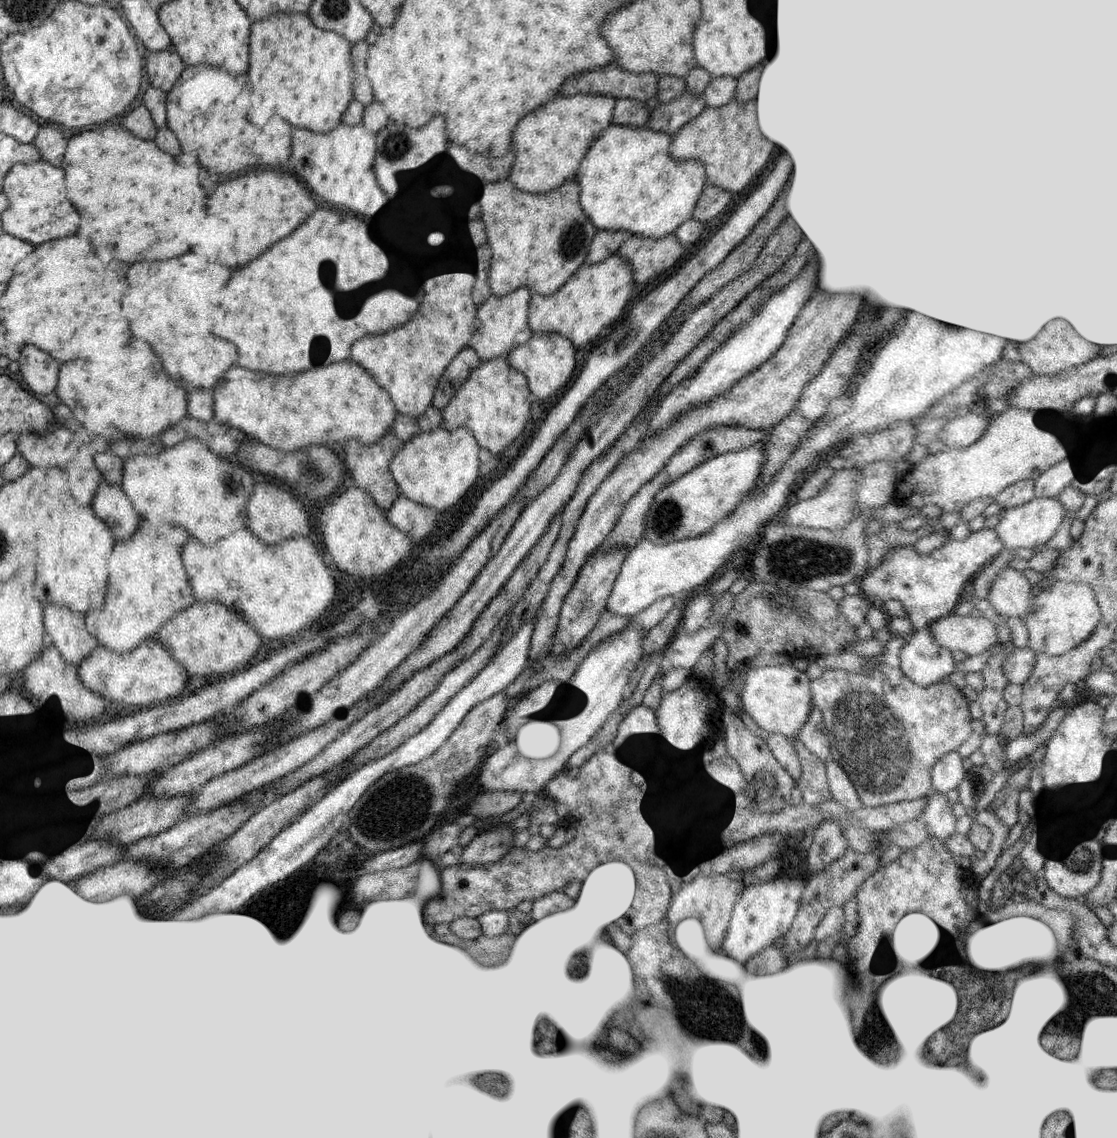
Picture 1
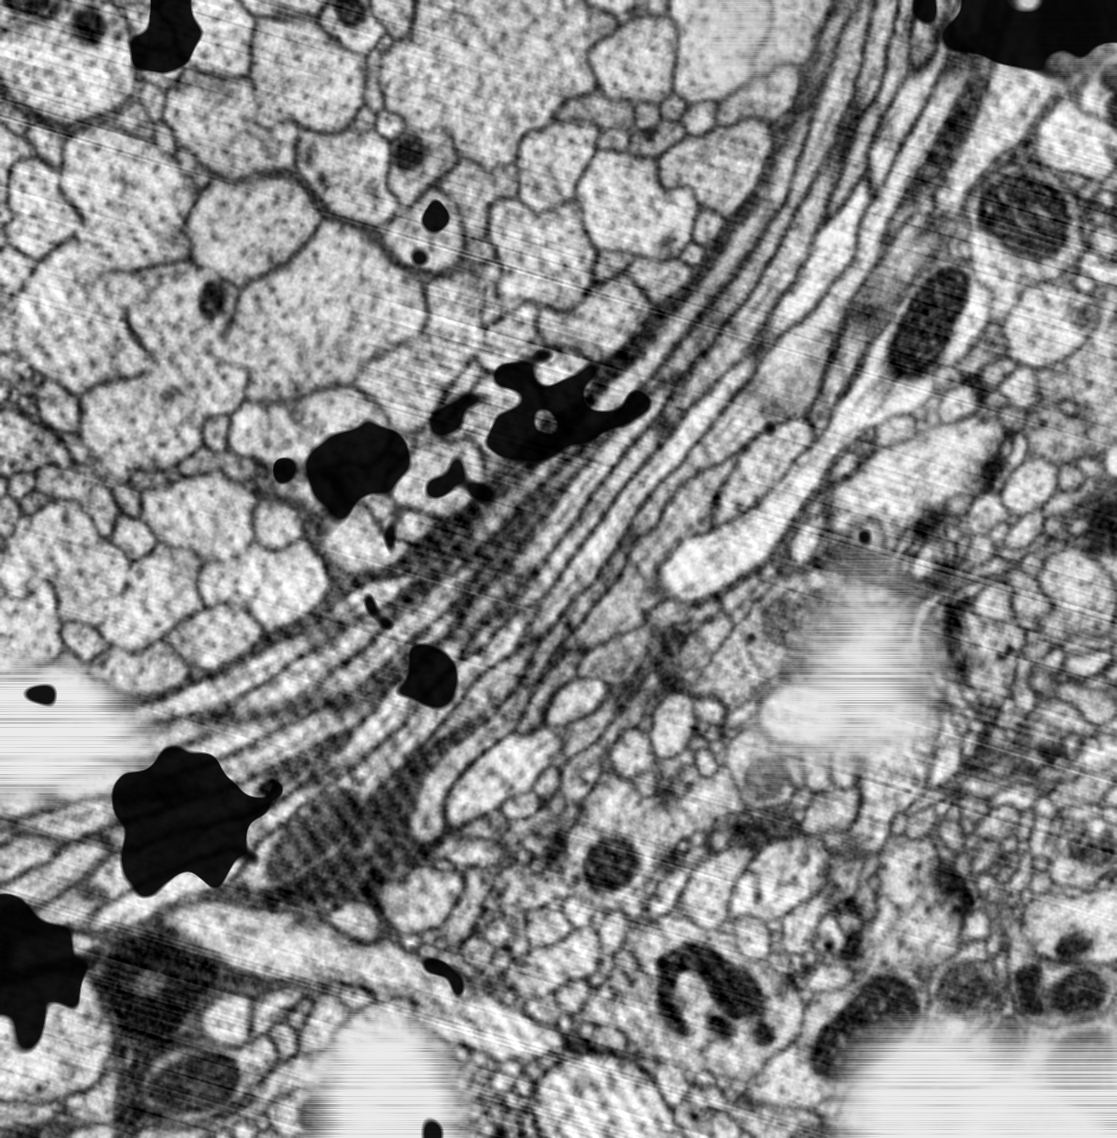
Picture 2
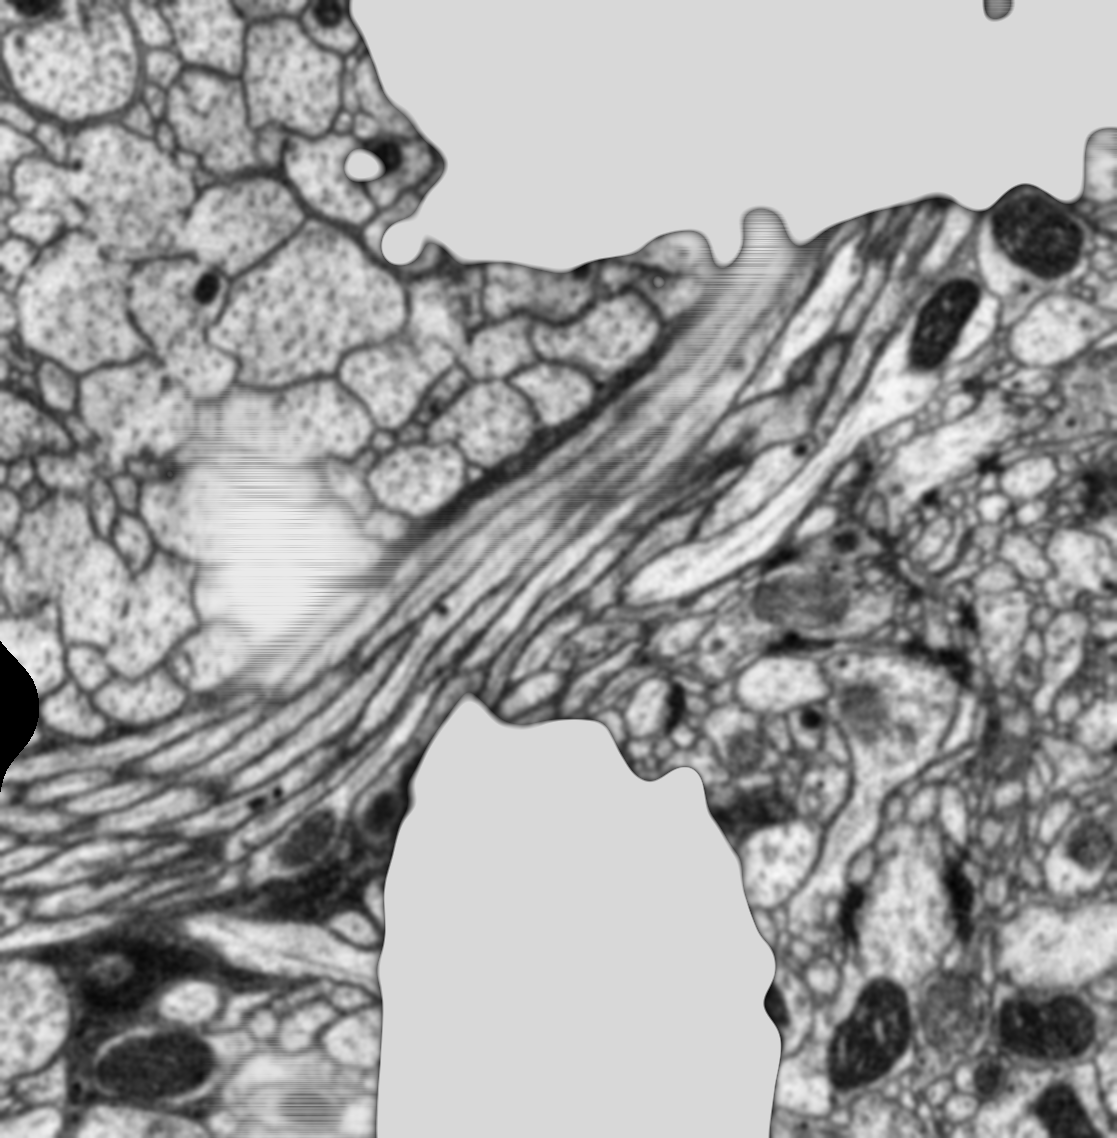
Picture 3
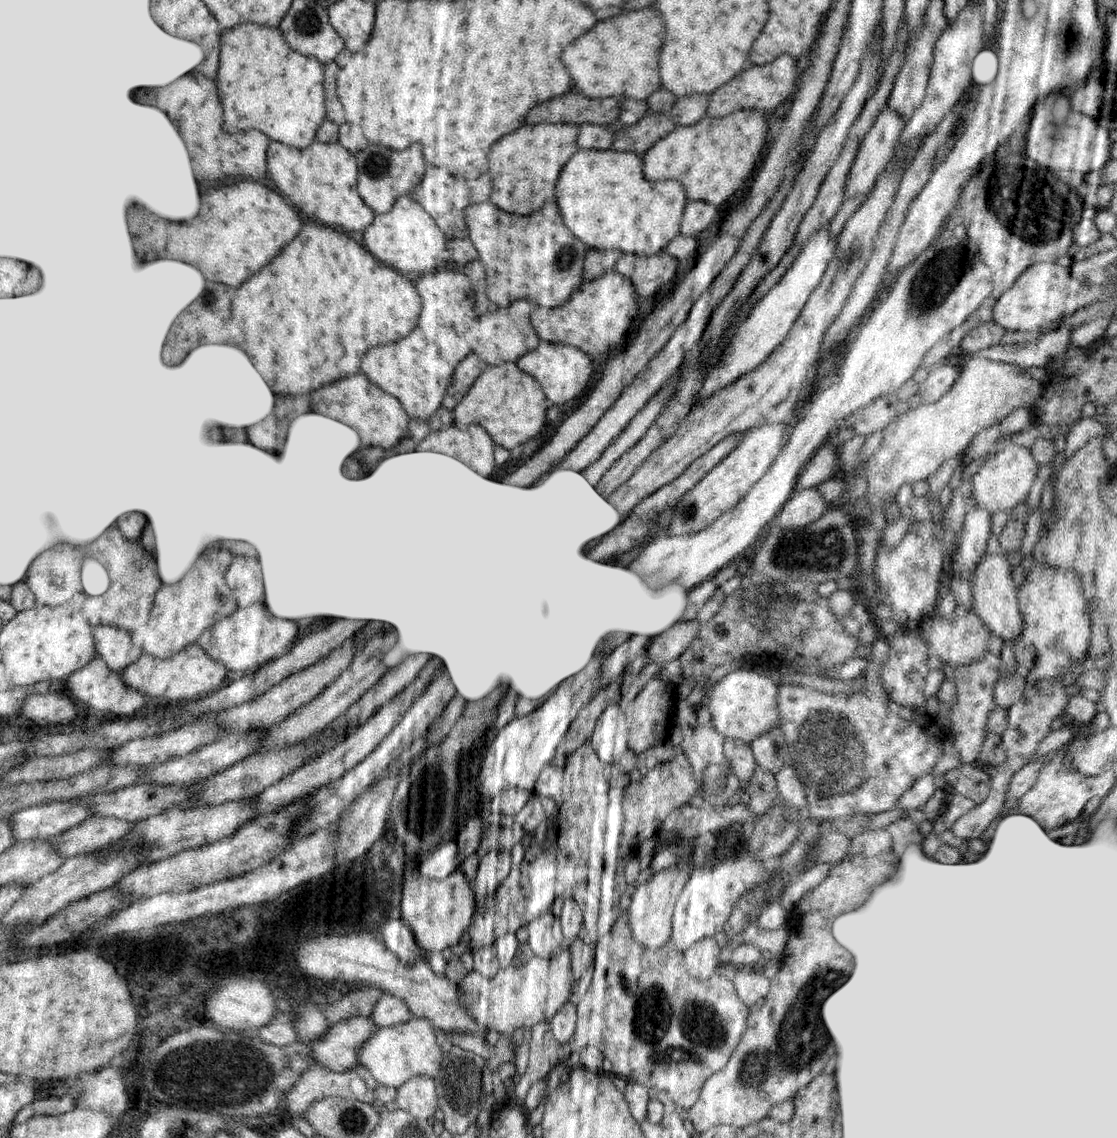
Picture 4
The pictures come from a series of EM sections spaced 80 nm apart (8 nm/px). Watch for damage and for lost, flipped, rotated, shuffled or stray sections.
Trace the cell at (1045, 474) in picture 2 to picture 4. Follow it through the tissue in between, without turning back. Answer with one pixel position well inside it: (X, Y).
(1007, 478)

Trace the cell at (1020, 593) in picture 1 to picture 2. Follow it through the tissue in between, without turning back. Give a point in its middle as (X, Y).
(1030, 603)

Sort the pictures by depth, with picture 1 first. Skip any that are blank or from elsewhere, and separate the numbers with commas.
1, 4, 3, 2

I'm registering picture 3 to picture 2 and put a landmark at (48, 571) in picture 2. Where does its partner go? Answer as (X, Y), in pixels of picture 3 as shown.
(52, 584)

